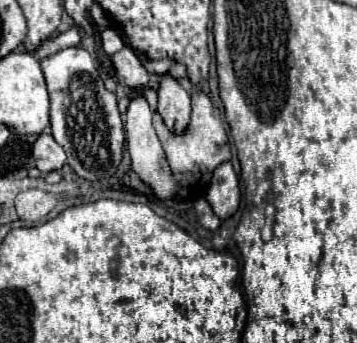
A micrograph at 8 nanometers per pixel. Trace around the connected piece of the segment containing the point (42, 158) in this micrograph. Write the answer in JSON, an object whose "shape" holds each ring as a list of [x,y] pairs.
{"shape":[[[41,132],[33,144],[33,158],[35,166],[47,174],[51,170],[61,170],[65,164],[65,150],[55,142],[49,132]]]}

